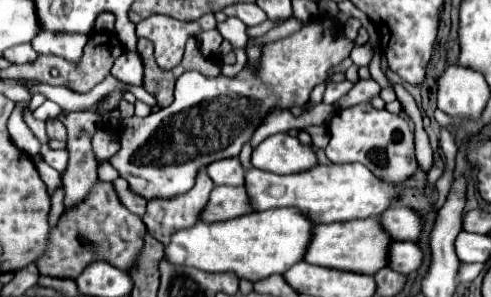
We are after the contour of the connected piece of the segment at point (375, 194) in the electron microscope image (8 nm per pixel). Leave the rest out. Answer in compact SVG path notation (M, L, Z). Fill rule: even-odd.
M347 163L347 165L315 165L307 171L293 175L273 175L251 167L245 173L245 191L253 211L295 207L311 223L335 223L349 219L379 217L381 211L385 211L397 197L399 187L393 183L381 183L361 163Z

